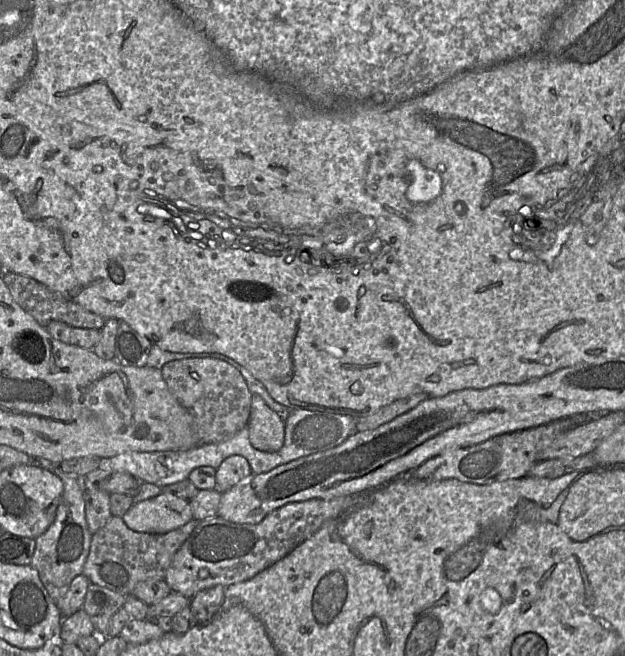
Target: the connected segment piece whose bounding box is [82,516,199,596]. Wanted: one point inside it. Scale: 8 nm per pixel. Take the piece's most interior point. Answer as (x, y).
(119, 558)

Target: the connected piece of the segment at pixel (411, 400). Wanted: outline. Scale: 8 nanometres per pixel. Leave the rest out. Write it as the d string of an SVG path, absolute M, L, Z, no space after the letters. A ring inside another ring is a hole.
M420 392L406 398L398 399L372 414L357 418L355 431L364 432L376 429L377 427L392 421L394 418L412 410L428 398L430 398L428 394Z

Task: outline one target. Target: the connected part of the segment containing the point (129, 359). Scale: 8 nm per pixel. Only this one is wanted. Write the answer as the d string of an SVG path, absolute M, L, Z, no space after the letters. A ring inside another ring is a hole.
M119 321L116 334L115 357L120 364L144 367L153 348L152 342L129 324Z

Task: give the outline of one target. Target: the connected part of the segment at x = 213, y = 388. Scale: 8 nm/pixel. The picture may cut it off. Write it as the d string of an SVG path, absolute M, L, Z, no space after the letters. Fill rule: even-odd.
M211 358L181 359L166 363L160 371L170 392L191 413L198 444L226 441L247 425L252 393L241 373L229 363Z

